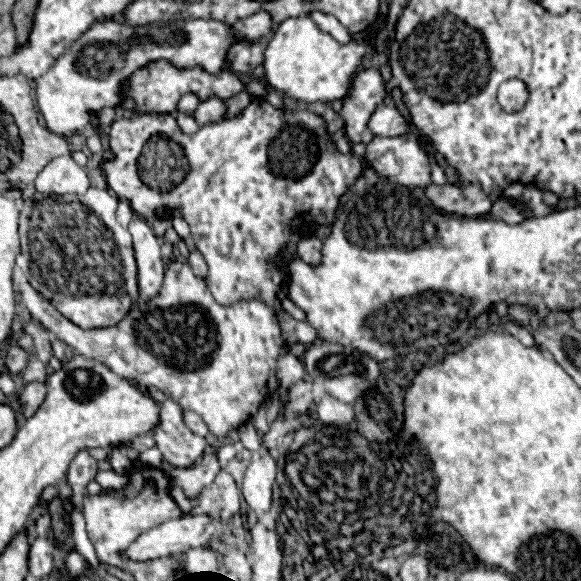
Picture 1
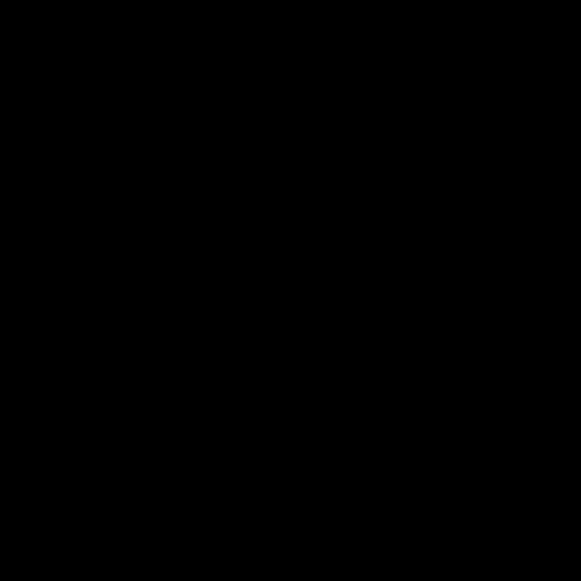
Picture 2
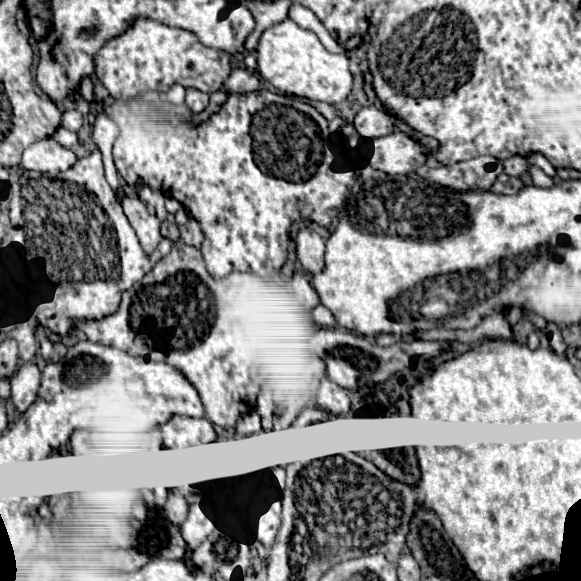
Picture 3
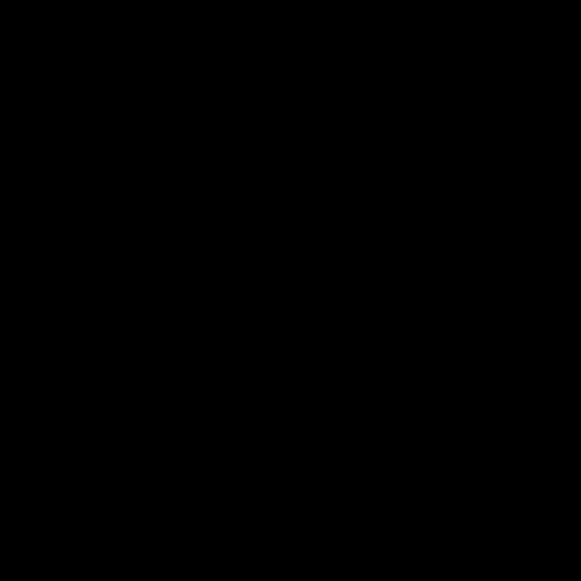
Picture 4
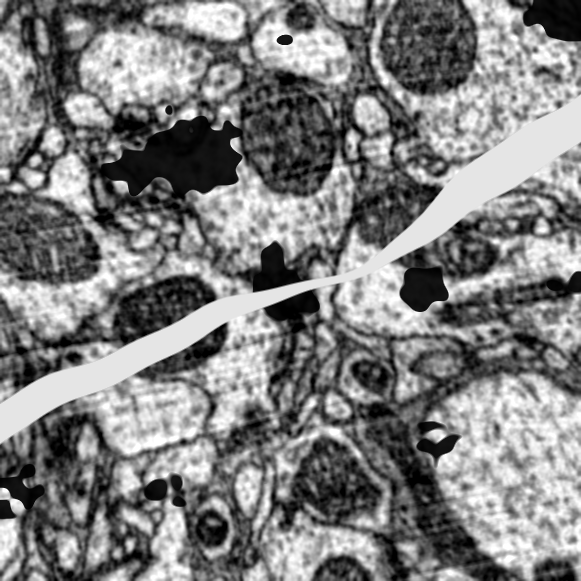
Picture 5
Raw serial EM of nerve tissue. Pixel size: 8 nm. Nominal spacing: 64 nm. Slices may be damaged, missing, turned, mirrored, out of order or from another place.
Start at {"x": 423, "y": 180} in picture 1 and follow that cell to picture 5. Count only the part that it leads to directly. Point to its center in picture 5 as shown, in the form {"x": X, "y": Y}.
{"x": 379, "y": 151}

